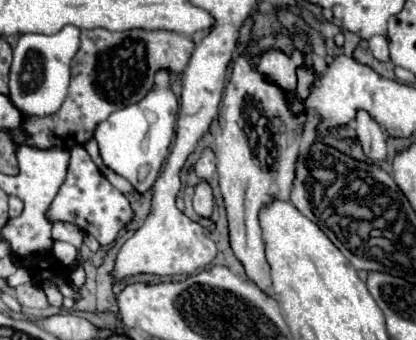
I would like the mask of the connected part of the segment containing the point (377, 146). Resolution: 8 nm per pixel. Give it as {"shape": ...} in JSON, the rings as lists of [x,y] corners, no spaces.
{"shape":[[[360,109],[360,113],[356,113],[354,121],[356,121],[356,137],[358,137],[366,157],[370,157],[372,161],[386,159],[386,135],[380,129],[380,125],[370,117],[370,113]]]}

